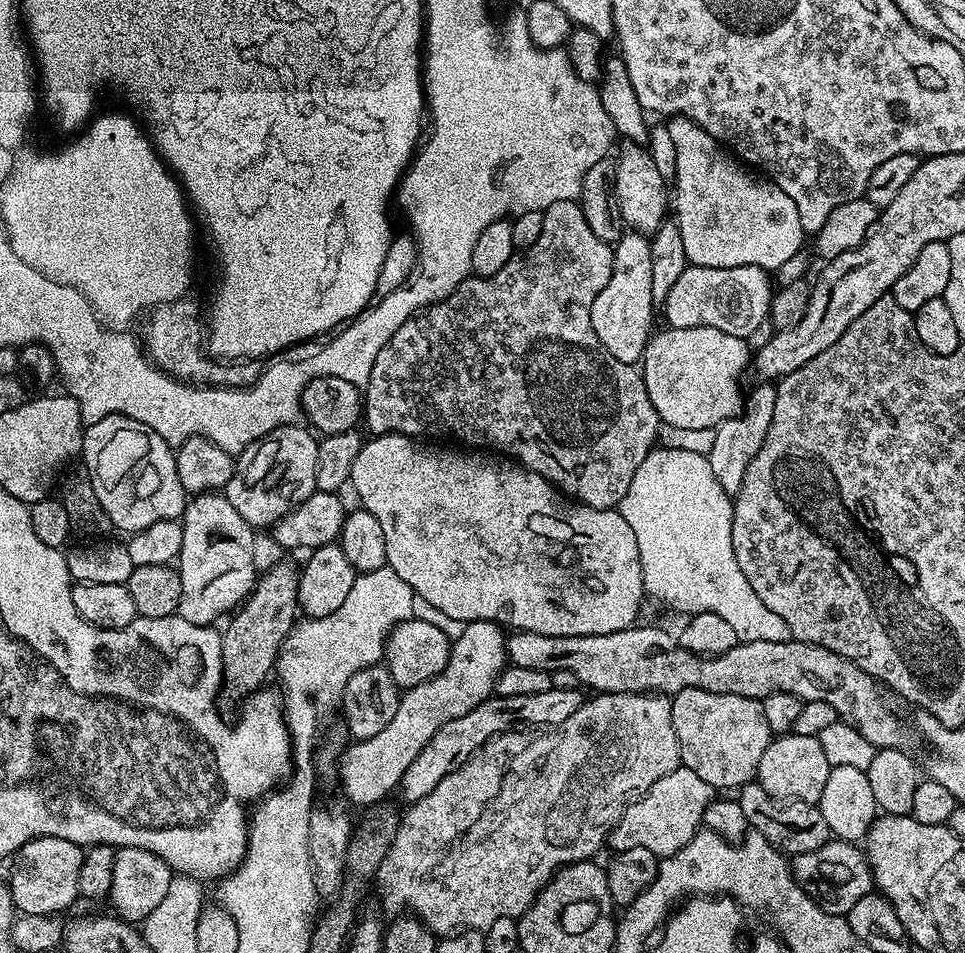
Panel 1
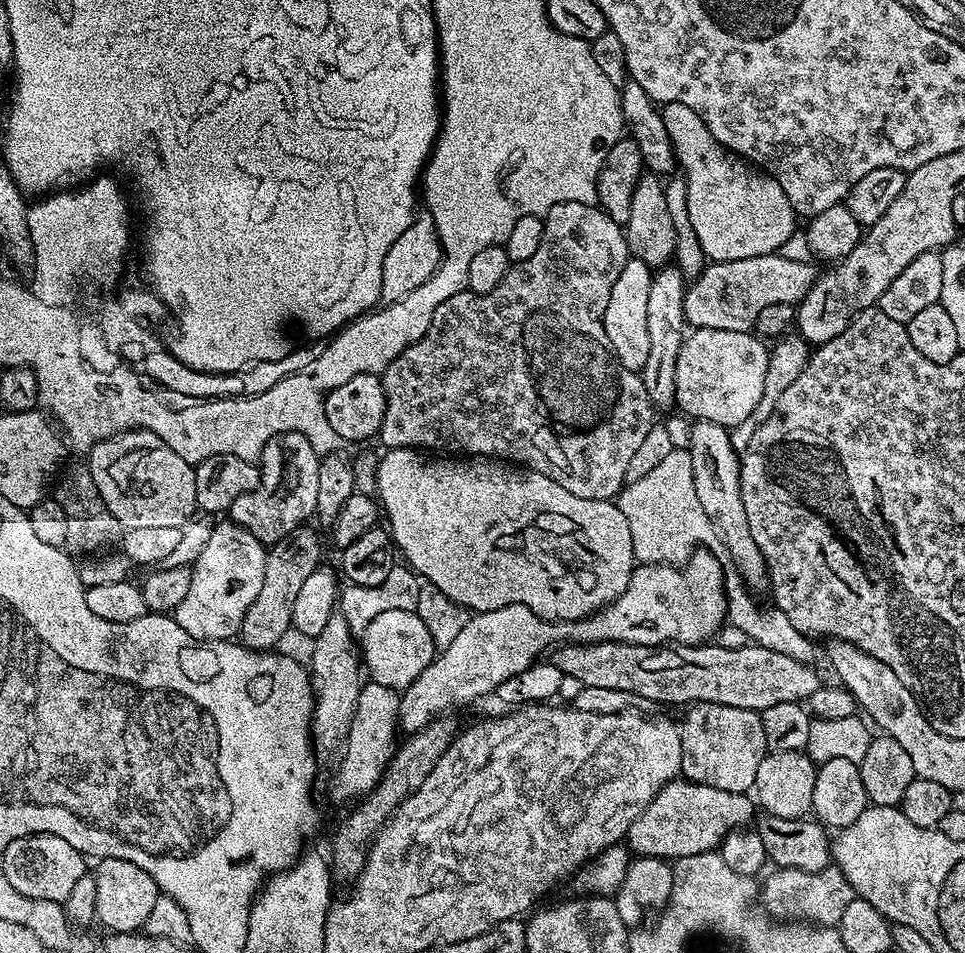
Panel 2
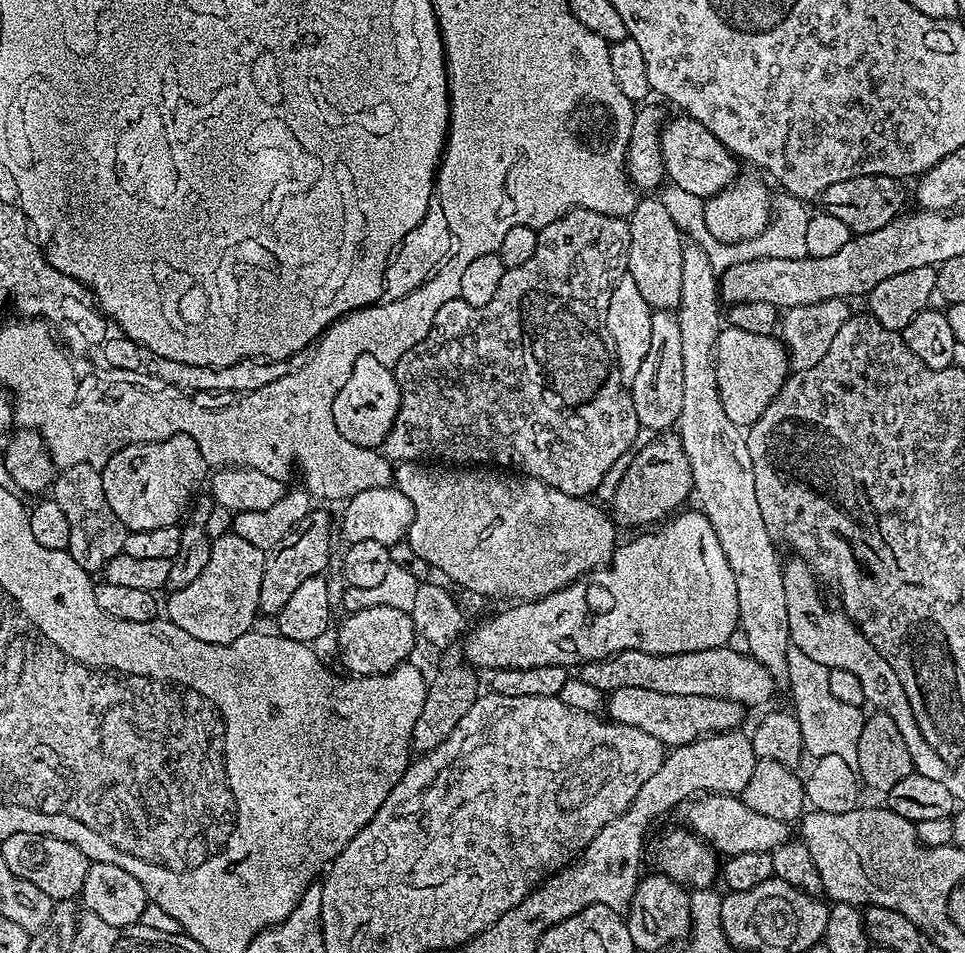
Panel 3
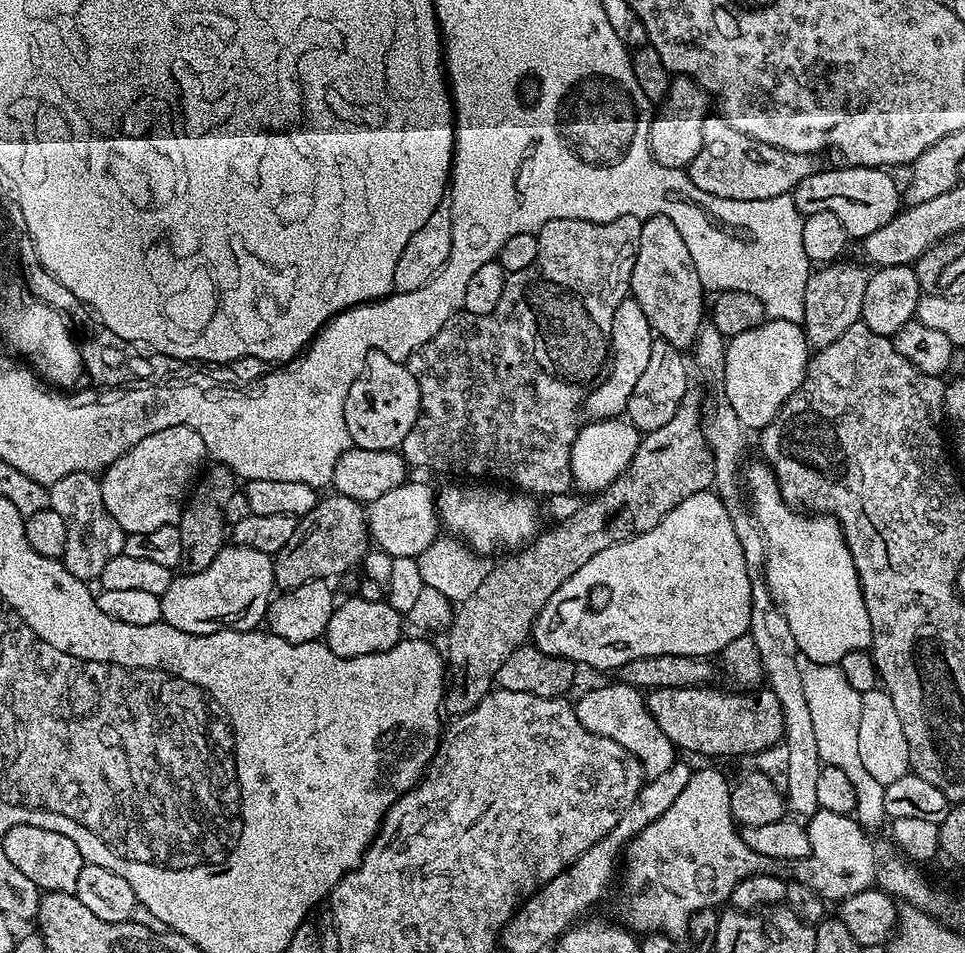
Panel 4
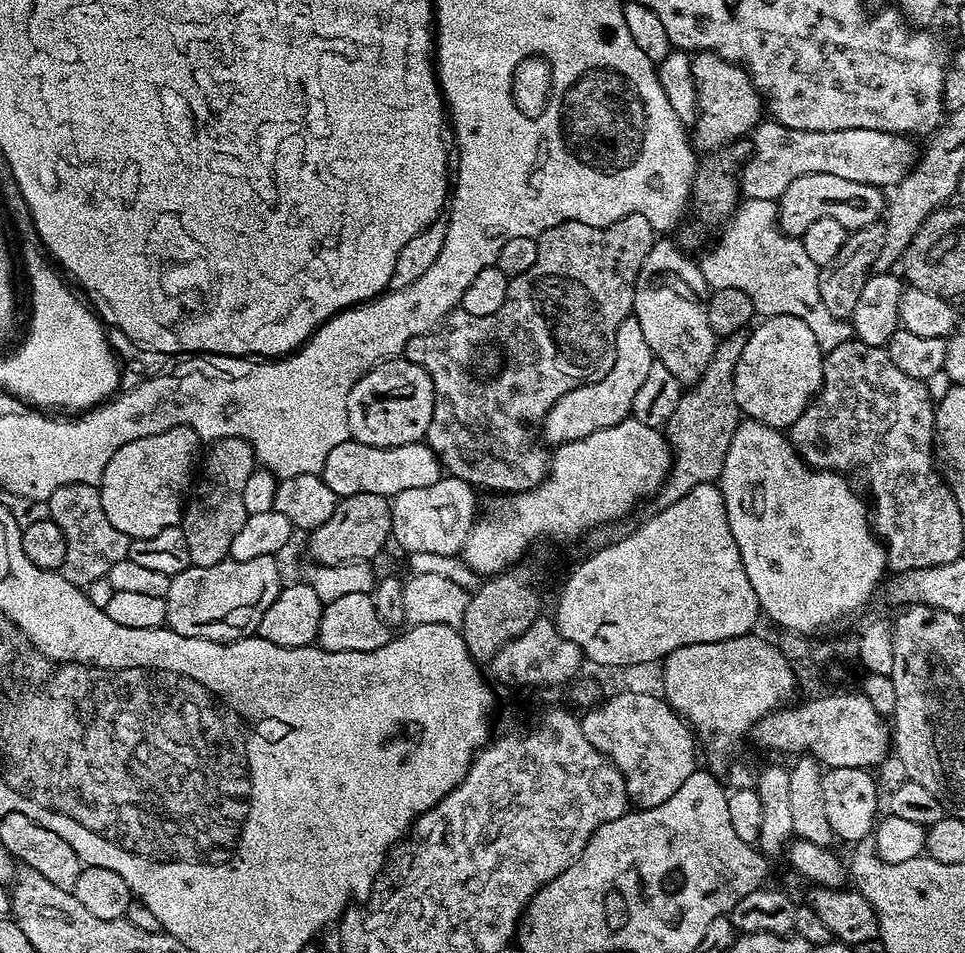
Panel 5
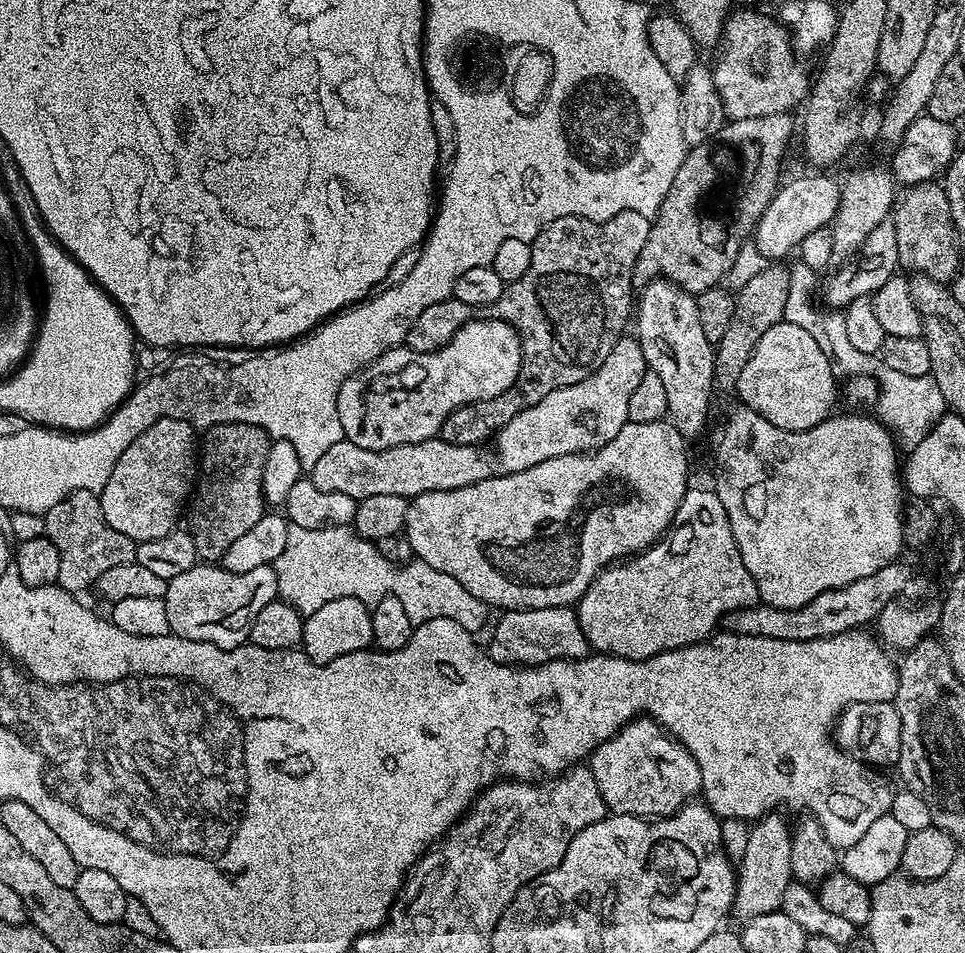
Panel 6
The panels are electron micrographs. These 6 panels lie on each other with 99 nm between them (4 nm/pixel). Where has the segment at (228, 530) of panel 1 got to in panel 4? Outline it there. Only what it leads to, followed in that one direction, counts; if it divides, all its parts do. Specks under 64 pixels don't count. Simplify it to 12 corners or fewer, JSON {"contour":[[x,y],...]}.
{"contour":[[225,546],[177,575],[163,623],[186,634],[261,627],[273,557]]}

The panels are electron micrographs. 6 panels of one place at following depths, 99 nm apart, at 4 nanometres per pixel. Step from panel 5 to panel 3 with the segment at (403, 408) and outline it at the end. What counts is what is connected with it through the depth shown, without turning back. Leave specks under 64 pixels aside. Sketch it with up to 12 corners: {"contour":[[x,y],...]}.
{"contour":[[369,352],[334,398],[338,434],[379,449],[399,410],[395,371]]}

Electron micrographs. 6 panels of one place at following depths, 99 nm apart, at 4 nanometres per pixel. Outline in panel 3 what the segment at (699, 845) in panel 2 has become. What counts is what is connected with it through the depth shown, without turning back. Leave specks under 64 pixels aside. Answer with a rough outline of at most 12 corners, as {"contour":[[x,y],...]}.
{"contour":[[704,794],[687,823],[725,857],[771,853],[789,825],[736,794]]}

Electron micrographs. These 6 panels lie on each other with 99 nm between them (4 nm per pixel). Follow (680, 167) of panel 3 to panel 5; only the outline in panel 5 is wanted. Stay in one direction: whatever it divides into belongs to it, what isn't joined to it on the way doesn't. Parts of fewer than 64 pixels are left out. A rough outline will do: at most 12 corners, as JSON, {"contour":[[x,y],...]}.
{"contour":[[752,129],[738,172],[749,200],[834,174],[891,189],[915,139],[882,130]]}

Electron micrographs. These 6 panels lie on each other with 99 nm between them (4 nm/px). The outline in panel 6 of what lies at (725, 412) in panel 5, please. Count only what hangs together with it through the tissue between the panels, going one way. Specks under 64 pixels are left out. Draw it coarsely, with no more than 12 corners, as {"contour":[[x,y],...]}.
{"contour":[[768,264],[736,294],[714,388],[735,393],[762,335],[784,320],[790,270]]}

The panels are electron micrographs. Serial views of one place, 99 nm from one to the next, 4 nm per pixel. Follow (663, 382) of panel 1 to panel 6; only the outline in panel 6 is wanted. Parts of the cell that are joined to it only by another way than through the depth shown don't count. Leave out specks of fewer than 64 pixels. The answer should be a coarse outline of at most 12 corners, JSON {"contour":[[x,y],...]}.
{"contour":[[802,326],[754,346],[739,403],[782,430],[833,415],[834,365]]}

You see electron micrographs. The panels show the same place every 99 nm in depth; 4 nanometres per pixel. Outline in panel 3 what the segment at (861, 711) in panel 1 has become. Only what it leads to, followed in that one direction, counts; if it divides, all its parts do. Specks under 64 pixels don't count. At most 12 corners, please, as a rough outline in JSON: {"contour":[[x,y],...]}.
{"contour":[[727,646],[622,650],[579,679],[605,694],[638,686],[751,706],[778,681]]}

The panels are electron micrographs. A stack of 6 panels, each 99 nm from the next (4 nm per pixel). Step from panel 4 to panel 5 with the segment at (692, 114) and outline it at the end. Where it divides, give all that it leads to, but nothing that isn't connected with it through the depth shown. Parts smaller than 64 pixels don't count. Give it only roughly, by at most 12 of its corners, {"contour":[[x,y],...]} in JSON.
{"contour":[[692,56],[697,153],[761,123],[760,91],[739,63]]}

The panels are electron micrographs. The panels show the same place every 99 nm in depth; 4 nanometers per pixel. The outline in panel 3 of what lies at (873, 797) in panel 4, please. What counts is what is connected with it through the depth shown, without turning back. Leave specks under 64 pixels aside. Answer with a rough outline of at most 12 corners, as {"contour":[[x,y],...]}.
{"contour":[[788,650],[786,686],[804,751],[858,762],[865,713],[830,694],[830,674]]}

